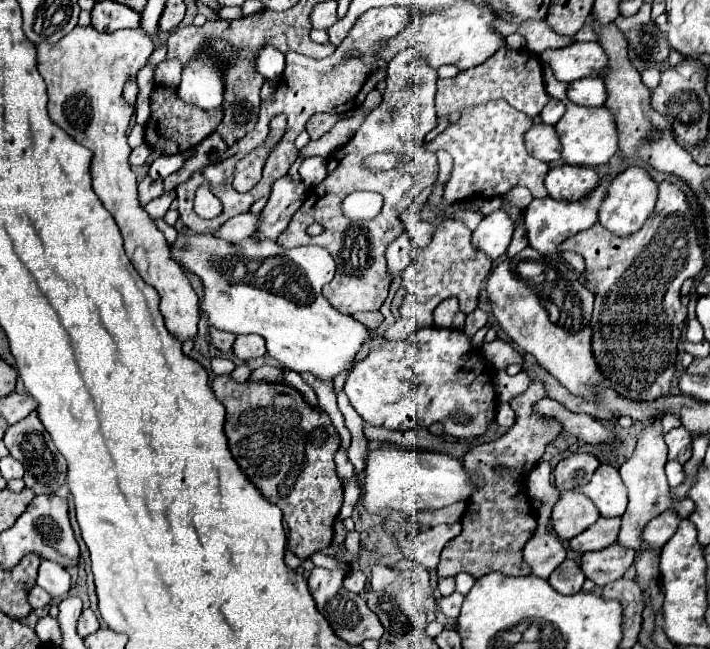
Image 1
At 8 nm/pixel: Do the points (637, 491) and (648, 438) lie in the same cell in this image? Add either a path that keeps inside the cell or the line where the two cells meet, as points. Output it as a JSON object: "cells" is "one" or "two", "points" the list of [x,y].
{"cells":"one","points":[[642,465]]}

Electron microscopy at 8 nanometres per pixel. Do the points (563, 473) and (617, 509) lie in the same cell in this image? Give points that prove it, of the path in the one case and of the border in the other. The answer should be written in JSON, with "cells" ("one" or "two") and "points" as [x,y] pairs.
{"cells":"two","points":[[575,490],[589,483],[593,473],[599,468],[602,461]]}

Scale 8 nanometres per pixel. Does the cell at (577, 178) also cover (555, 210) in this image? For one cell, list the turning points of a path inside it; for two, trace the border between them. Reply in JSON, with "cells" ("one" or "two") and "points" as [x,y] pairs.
{"cells":"two","points":[[548,196],[564,202],[579,202],[581,199],[588,198],[593,191],[596,191],[602,179]]}

